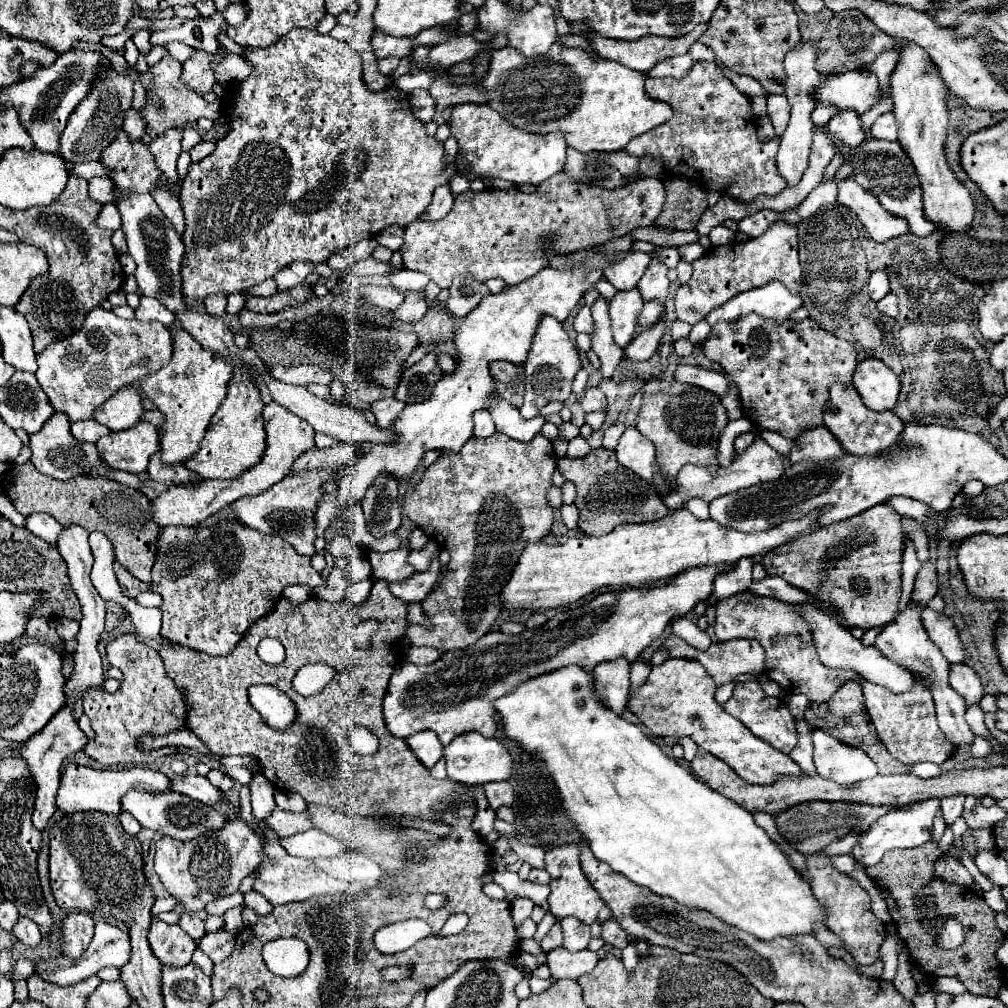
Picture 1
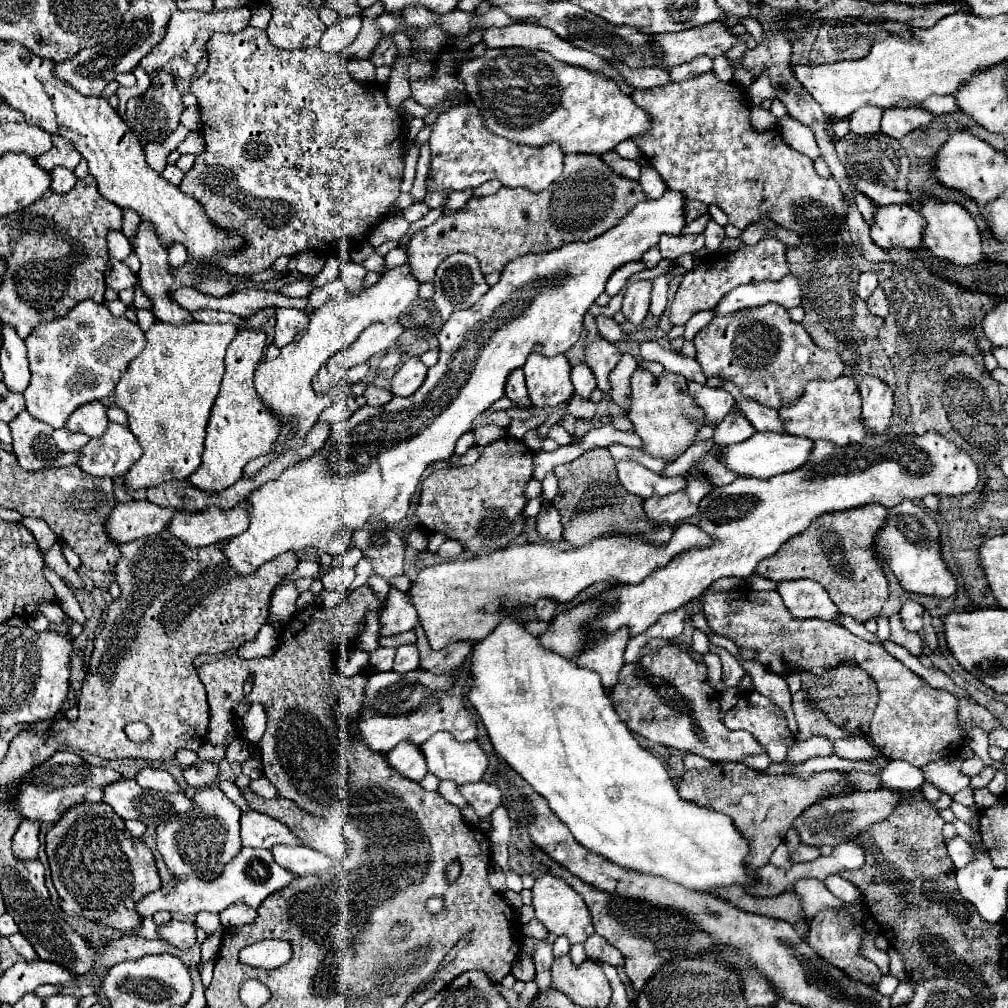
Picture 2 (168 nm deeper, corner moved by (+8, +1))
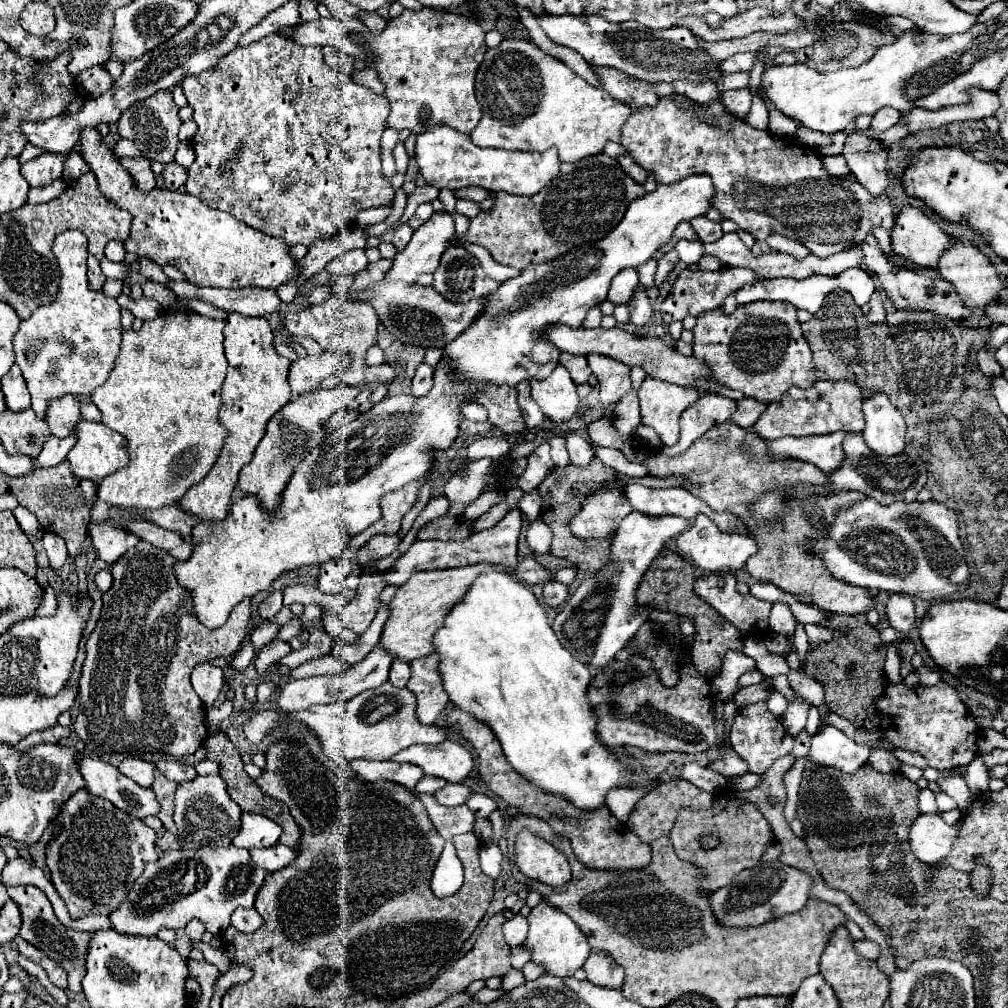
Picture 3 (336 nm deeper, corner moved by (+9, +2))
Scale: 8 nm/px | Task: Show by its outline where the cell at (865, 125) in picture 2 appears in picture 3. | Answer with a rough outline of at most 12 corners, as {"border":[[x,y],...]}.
{"border":[[882,107],[872,115],[870,129],[882,133],[900,121],[902,113]]}

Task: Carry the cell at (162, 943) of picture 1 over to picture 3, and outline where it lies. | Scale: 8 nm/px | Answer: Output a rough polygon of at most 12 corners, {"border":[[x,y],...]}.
{"border":[[190,921],[184,931],[192,941],[200,941],[204,927],[200,921]]}

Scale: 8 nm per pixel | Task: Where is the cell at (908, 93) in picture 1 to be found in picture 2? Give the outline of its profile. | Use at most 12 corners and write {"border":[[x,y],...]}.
{"border":[[923,198],[923,246],[955,266],[985,260],[963,206]]}

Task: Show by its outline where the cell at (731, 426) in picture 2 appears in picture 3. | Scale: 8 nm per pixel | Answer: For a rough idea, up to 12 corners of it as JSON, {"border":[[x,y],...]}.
{"border":[[754,399],[738,401],[730,421],[750,431],[766,409]]}

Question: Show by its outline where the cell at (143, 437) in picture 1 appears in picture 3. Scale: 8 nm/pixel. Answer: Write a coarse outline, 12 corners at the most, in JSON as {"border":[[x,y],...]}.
{"border":[[78,423],[68,453],[76,477],[100,481],[130,463],[128,441]]}

